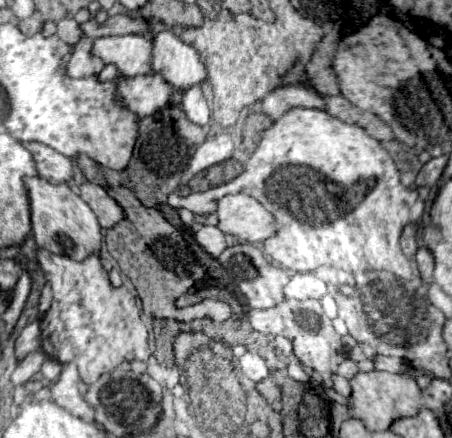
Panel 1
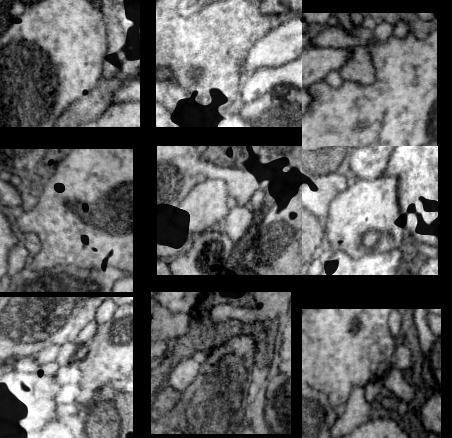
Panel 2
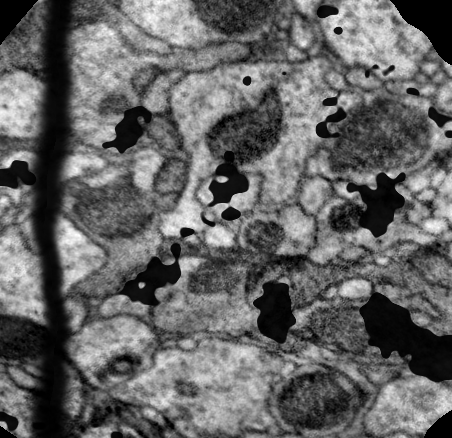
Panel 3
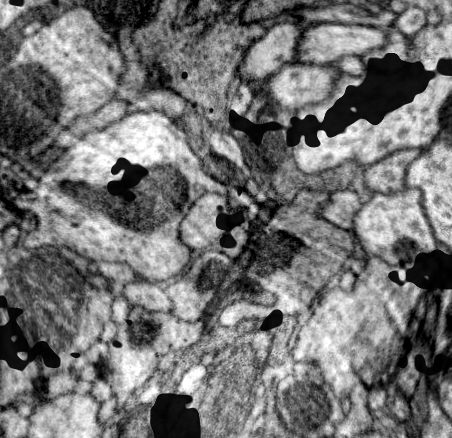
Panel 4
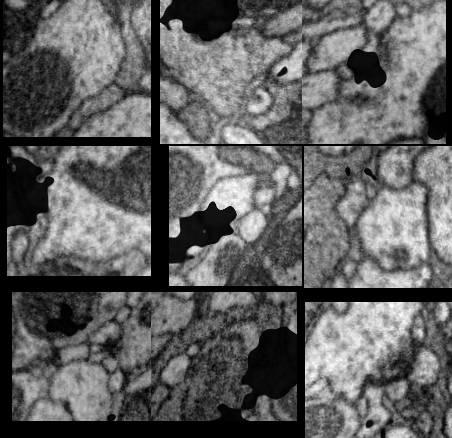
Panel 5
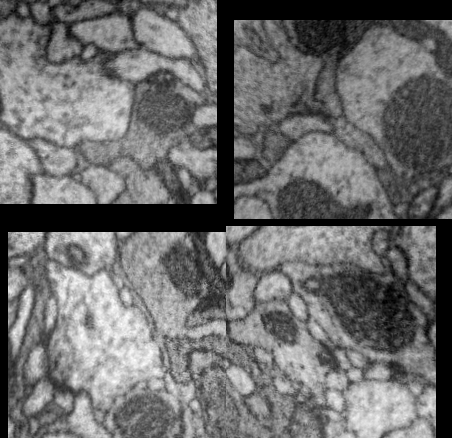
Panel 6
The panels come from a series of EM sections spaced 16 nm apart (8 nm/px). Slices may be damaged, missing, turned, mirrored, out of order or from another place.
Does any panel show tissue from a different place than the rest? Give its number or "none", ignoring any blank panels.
none

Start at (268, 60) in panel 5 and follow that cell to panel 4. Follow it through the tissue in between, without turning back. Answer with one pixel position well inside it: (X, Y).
(201, 65)

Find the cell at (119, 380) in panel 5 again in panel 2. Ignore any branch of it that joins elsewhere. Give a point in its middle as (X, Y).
(70, 392)

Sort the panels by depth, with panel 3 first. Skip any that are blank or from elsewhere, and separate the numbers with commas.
3, 2, 6, 1, 4, 5

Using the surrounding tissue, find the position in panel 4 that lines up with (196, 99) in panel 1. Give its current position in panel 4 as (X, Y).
(241, 95)

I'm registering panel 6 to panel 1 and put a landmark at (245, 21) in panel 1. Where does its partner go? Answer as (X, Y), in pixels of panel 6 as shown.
(246, 55)

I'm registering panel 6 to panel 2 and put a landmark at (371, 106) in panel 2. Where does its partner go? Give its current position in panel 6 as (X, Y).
(52, 84)

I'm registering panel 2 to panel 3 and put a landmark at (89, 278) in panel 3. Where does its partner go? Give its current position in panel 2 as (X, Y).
(327, 150)

